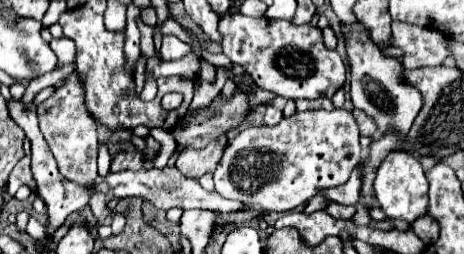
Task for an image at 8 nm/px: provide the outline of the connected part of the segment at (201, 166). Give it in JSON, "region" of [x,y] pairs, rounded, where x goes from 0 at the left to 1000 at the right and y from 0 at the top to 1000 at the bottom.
{"region":[[[463,547],[438,587],[399,587],[386,610],[377,650],[381,650],[386,673],[394,673],[394,689],[429,705],[438,681],[459,681],[463,673],[485,571],[489,571],[485,547]]]}

